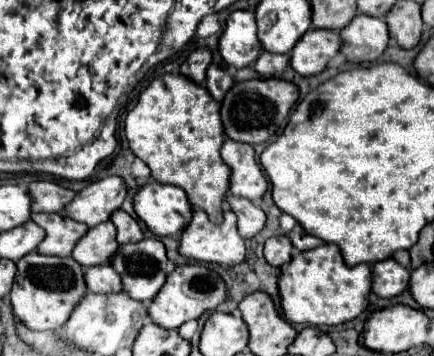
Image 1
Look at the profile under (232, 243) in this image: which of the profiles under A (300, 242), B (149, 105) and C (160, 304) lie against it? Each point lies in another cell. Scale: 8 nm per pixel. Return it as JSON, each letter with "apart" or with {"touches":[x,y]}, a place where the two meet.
{"A":"apart","B":{"touches":[208,215]},"C":{"touches":[205,263]}}

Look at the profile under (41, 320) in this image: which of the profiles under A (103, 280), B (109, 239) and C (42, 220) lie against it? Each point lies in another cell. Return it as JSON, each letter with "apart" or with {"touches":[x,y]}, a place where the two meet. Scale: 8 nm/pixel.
{"A":{"touches":[85,279]},"B":{"touches":[77,261]},"C":{"touches":[52,255]}}

